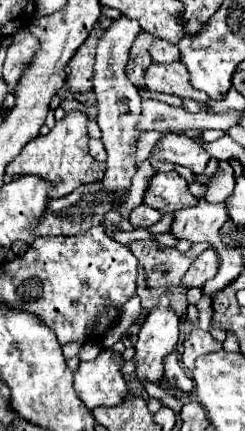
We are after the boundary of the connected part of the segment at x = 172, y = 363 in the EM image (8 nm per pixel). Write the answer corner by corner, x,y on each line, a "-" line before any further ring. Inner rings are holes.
171,351
171,353
165,357
163,367
165,367
165,375
163,375
163,377
165,377
165,381
167,381
169,387
179,387
179,389
189,391
189,393
195,389
193,379
189,379
189,377
185,375
183,367
181,367
179,353
177,353
177,351

